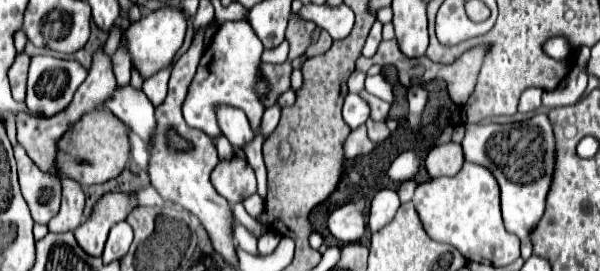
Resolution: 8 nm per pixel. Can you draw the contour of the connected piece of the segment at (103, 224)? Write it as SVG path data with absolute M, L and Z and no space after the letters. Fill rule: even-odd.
M106 193L94 205L90 217L74 231L78 245L88 255L102 255L108 231L138 207L136 193Z

